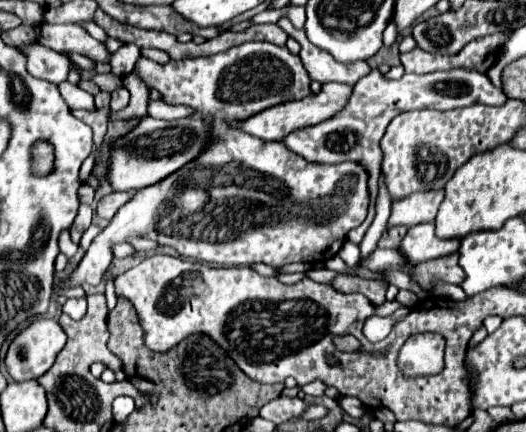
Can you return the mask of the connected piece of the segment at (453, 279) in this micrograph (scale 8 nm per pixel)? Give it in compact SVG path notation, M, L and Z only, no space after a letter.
M458 252L450 256L442 256L438 260L428 260L422 264L416 264L410 270L412 280L416 280L428 294L434 288L434 282L446 282L446 284L462 284L462 268L458 268Z

